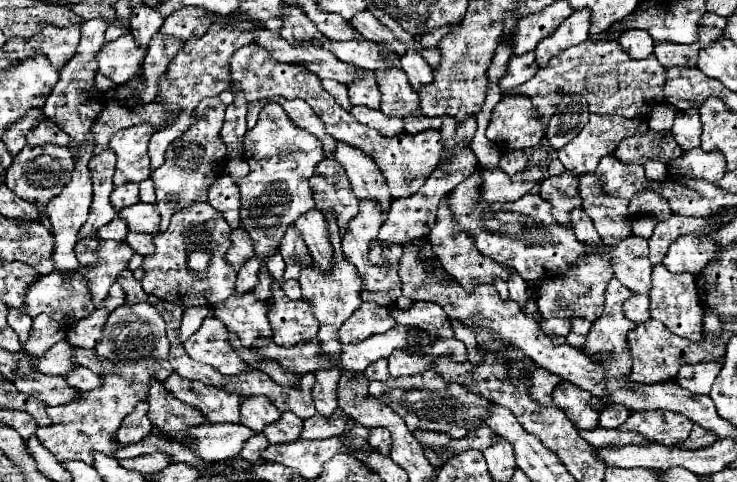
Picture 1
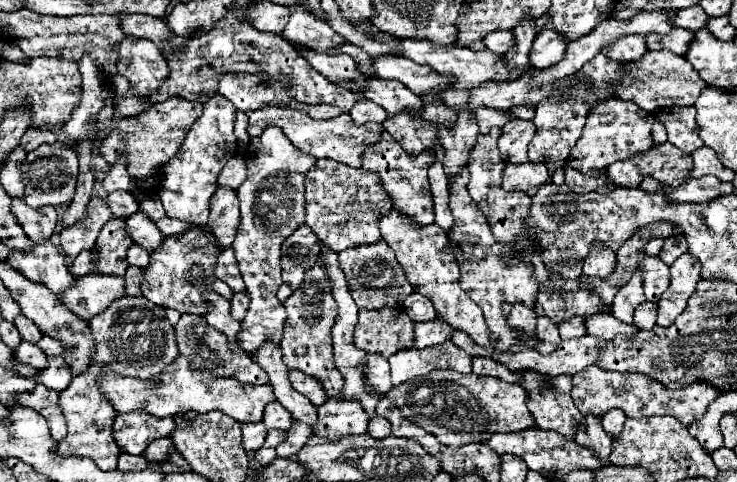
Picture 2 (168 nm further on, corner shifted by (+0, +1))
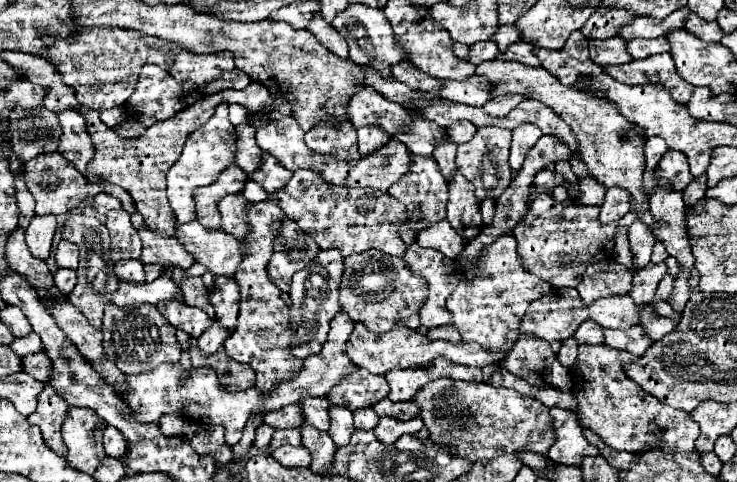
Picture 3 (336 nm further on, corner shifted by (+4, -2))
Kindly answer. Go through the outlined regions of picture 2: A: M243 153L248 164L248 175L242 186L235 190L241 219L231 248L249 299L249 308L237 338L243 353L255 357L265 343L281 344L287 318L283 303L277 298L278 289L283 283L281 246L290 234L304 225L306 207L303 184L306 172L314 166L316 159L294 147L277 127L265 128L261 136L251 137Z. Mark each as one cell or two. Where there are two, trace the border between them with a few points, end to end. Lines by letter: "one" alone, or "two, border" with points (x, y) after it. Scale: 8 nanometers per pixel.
A: one

